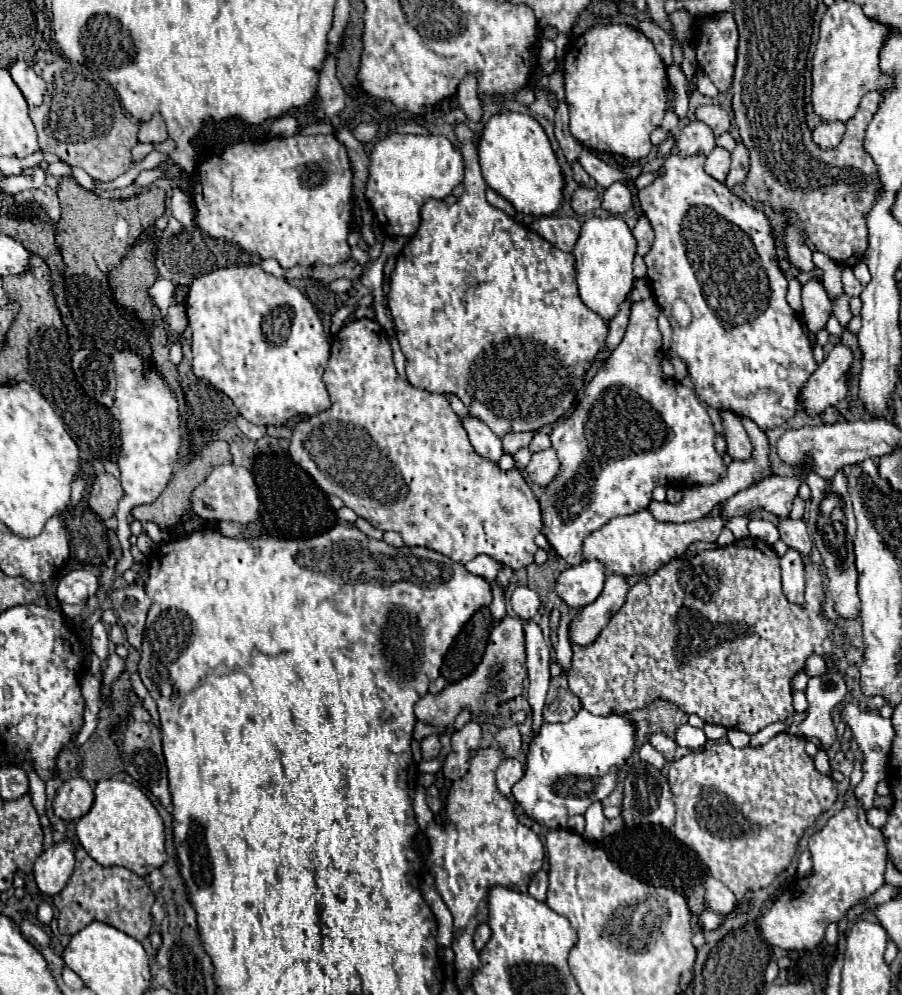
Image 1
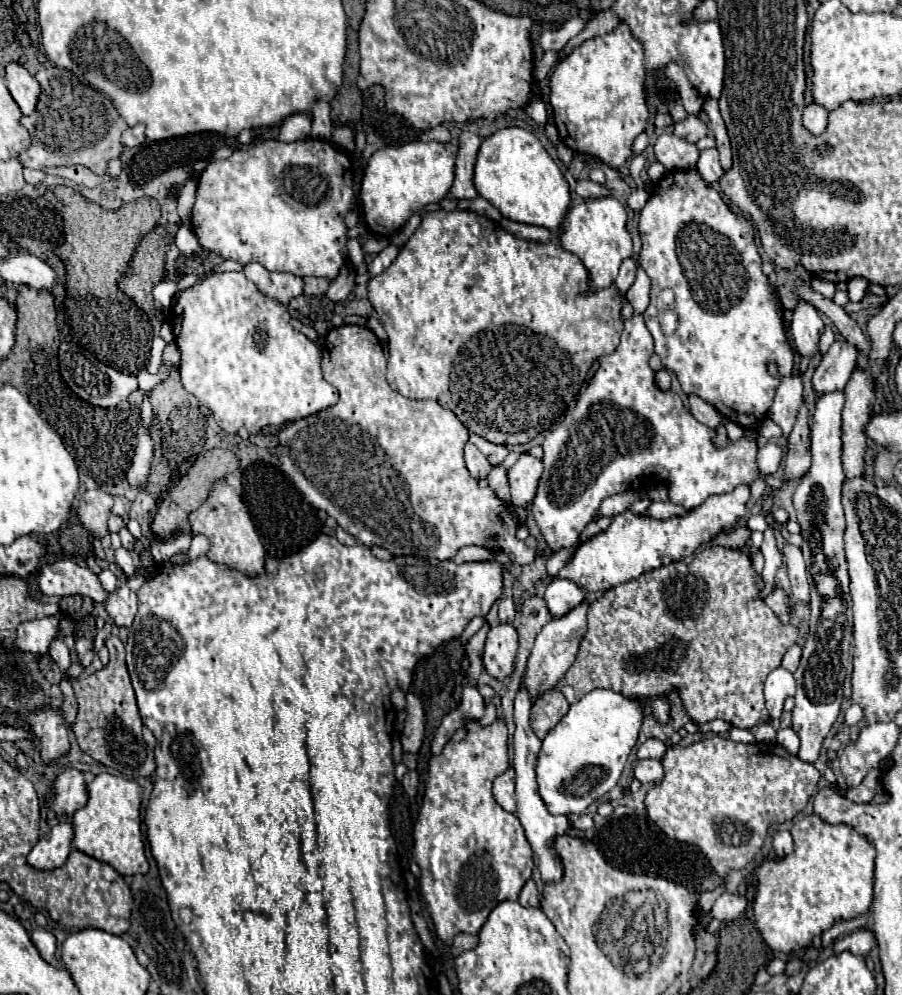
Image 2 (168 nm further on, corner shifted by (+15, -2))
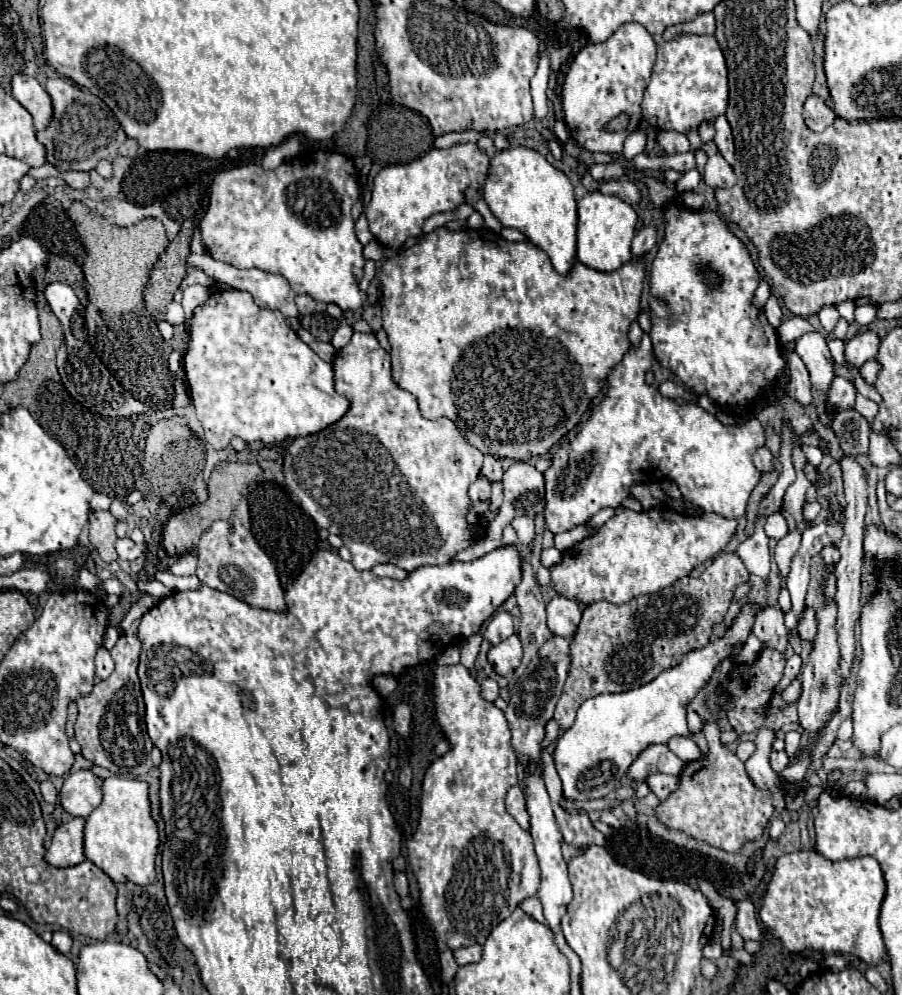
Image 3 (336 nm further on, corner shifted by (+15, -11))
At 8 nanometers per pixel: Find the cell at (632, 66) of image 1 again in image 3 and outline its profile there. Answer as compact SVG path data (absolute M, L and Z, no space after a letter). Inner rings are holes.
M639 23L621 25L607 41L587 45L571 63L563 83L563 113L571 137L593 153L621 155L623 141L631 135L641 121L641 99L649 83L655 63L655 41ZM627 113L629 125L621 133L605 133L603 125L613 117Z

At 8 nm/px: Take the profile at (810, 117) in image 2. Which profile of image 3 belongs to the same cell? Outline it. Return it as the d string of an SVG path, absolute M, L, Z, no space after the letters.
M819 95L807 97L803 117L805 117L805 123L811 131L825 131L837 119L833 109Z

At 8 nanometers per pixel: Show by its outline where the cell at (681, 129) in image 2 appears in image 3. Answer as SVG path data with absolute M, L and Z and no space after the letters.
M663 131L657 135L657 143L659 147L667 153L667 155L675 155L675 153L685 153L689 151L689 141L683 133L677 131Z

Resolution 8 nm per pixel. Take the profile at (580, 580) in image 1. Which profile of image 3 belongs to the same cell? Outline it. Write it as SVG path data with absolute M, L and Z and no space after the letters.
M555 595L547 603L547 627L551 629L553 635L571 639L577 631L579 619L581 619L581 609L575 601Z

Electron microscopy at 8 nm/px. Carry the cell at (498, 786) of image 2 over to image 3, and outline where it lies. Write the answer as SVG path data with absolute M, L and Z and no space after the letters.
M519 785L511 787L507 793L507 811L515 817L515 821L527 831L529 829L529 813L525 811L525 793Z

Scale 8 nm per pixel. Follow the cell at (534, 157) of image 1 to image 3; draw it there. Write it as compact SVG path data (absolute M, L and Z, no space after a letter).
M509 147L497 153L491 159L489 175L483 185L483 199L493 211L493 215L503 223L503 227L513 227L521 231L531 243L541 247L549 257L559 275L567 275L569 269L575 265L575 229L577 229L577 203L573 195L573 185L567 175L555 169L541 153L525 147Z

